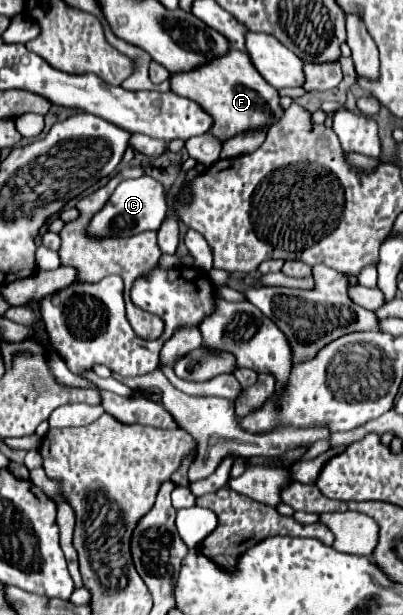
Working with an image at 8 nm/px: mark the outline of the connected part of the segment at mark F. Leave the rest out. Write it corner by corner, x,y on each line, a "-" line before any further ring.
230,50
226,58
218,58
218,62
210,62
210,66
204,66
202,70
172,74
170,82
172,92
194,100
206,114
212,116
214,126
210,126
208,134
218,138
222,144
236,134
270,128
284,114
278,90
260,76
246,52

